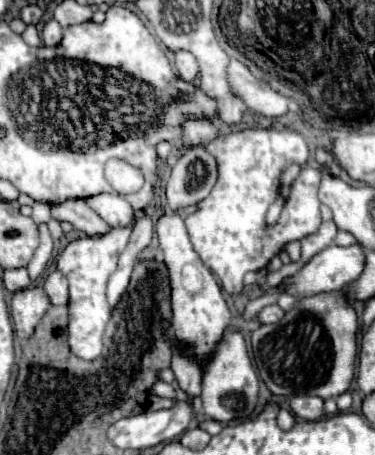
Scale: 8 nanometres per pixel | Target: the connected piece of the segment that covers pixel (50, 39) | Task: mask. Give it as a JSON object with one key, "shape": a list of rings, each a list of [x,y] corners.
{"shape":[[[56,20],[46,22],[46,26],[42,30],[42,40],[44,40],[44,46],[60,44],[60,40],[62,40],[62,26]]]}

